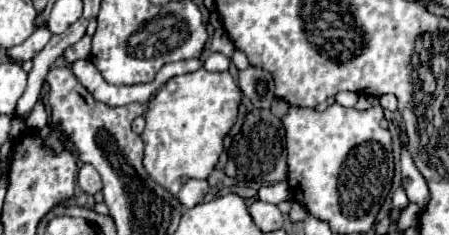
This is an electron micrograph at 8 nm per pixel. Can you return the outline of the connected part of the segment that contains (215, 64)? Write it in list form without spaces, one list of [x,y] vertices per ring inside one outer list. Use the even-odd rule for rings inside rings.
[[[209,54],[203,68],[209,70],[209,72],[225,72],[229,68],[229,64],[231,64],[231,60],[225,58],[223,54]]]

